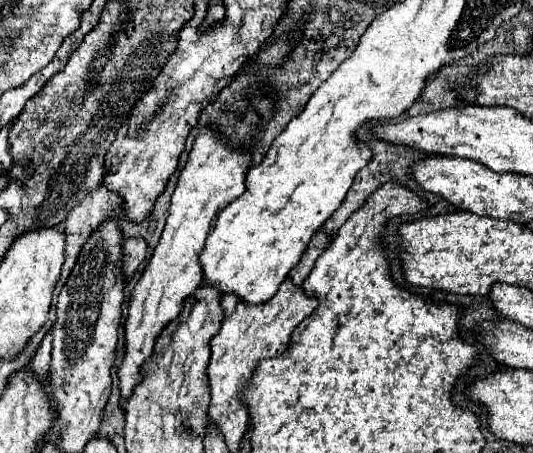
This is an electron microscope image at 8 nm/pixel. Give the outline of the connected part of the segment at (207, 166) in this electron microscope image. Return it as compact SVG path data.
M214 124L200 128L188 162L178 176L162 238L130 298L126 318L126 358L118 368L122 400L130 398L138 384L140 366L152 354L152 346L160 330L178 316L182 300L202 284L204 270L200 266L200 252L204 250L210 230L214 230L220 210L246 190L246 172L250 166L250 146L232 146Z

